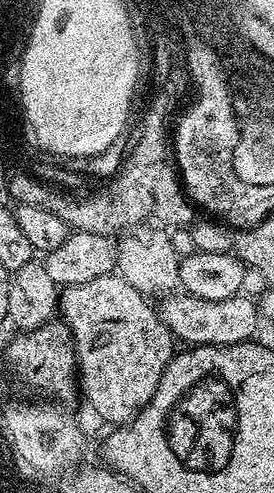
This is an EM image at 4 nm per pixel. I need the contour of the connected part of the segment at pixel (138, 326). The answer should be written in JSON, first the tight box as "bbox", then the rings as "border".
{"bbox":[58,272,177,426],"border":[[[118,272],[97,276],[97,280],[89,280],[89,284],[68,286],[59,296],[58,313],[71,329],[75,341],[77,382],[82,397],[84,394],[98,416],[111,426],[127,425],[153,400],[153,392],[157,392],[157,384],[161,384],[161,376],[177,350],[175,335],[163,323],[160,311],[150,304],[144,294]]]}

